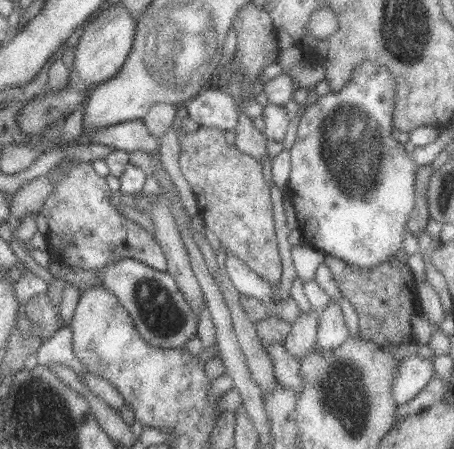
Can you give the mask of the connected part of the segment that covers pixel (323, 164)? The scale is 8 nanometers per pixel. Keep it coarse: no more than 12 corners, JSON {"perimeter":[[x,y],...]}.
{"perimeter":[[366,58],[289,150],[300,242],[352,267],[403,243],[395,79]]}

